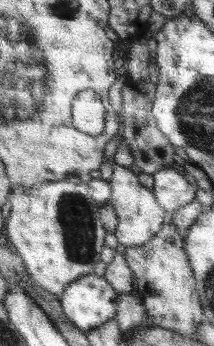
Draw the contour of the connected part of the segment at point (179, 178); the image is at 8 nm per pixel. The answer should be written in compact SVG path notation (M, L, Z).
M167 167L154 174L156 185L155 192L161 206L165 207L172 217L176 210L191 204L198 197L198 187L185 178L180 167Z

